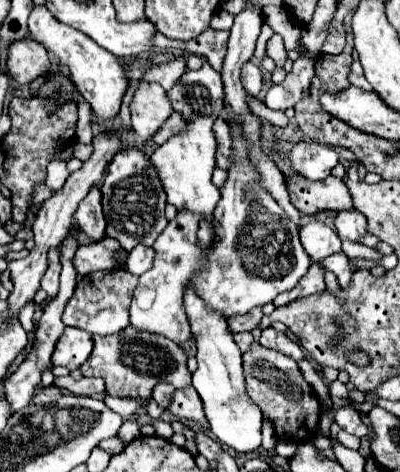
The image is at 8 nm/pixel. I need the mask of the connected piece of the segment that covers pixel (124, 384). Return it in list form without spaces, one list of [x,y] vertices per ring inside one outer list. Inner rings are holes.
[[[130,327],[116,335],[94,335],[94,349],[80,367],[84,377],[102,377],[110,397],[150,397],[152,387],[160,381],[182,389],[192,383],[192,373],[186,367],[186,353],[170,339],[152,333],[138,333]]]

